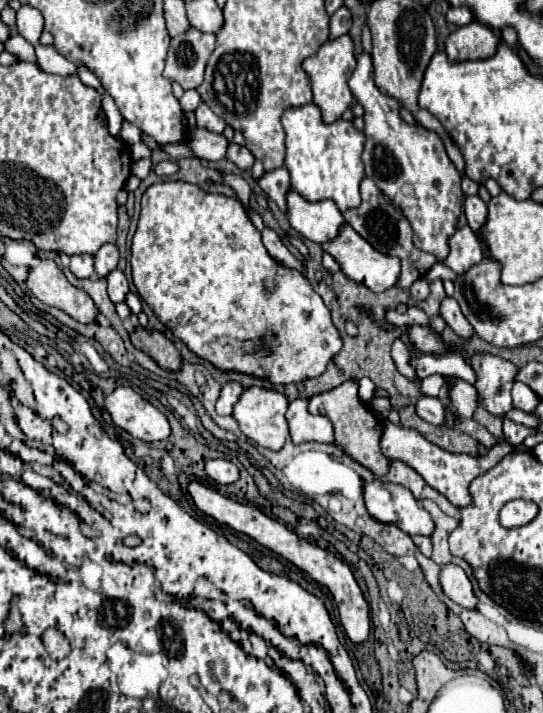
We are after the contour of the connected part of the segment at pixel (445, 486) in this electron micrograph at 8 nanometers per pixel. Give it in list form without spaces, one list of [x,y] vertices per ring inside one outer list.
[[[384,421],[384,431],[382,431],[382,439],[380,439],[380,447],[384,451],[384,455],[392,461],[392,459],[400,459],[406,465],[410,465],[412,469],[416,469],[424,481],[434,487],[436,491],[440,491],[454,507],[468,507],[472,505],[472,495],[468,495],[468,487],[472,483],[472,479],[484,475],[484,471],[488,471],[490,467],[494,467],[496,463],[500,463],[500,459],[504,459],[504,455],[516,453],[516,451],[524,451],[526,447],[516,447],[510,445],[508,441],[502,441],[498,445],[494,445],[486,455],[456,455],[450,451],[444,451],[440,447],[436,447],[434,443],[426,441],[420,433],[394,425],[390,421]]]

